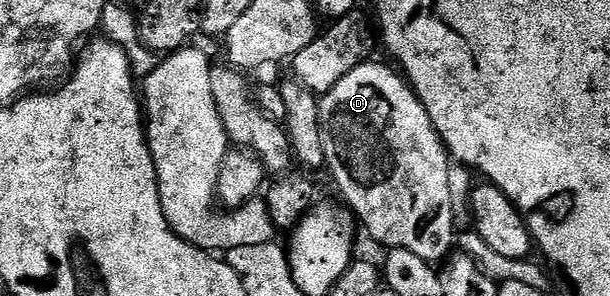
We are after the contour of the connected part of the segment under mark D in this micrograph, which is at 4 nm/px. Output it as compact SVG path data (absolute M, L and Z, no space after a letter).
M364 62L360 66L356 66L352 70L352 74L344 74L344 78L340 78L340 82L336 82L336 86L332 86L332 90L328 90L328 94L321 97L318 109L322 115L322 141L328 157L328 172L334 175L334 180L338 183L339 190L342 191L343 198L341 197L341 199L345 205L360 221L361 227L362 224L366 227L367 234L376 243L383 244L383 249L404 248L412 250L414 254L419 254L420 258L424 258L429 264L437 265L439 262L445 261L456 248L456 227L454 225L451 191L448 186L448 172L452 157L447 152L445 144L442 143L440 134L434 129L434 123L428 110L414 93L413 88L410 87L405 75L393 67L390 69L386 64L370 63Z

